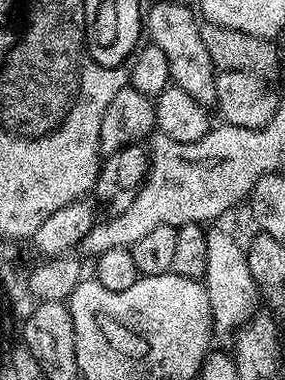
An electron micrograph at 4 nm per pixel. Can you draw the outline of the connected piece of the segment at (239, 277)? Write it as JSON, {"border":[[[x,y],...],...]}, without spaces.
{"border":[[[213,225],[206,230],[207,273],[203,280],[211,304],[214,334],[218,340],[230,340],[258,312],[259,286],[248,269],[246,248],[237,244],[223,228]]]}

